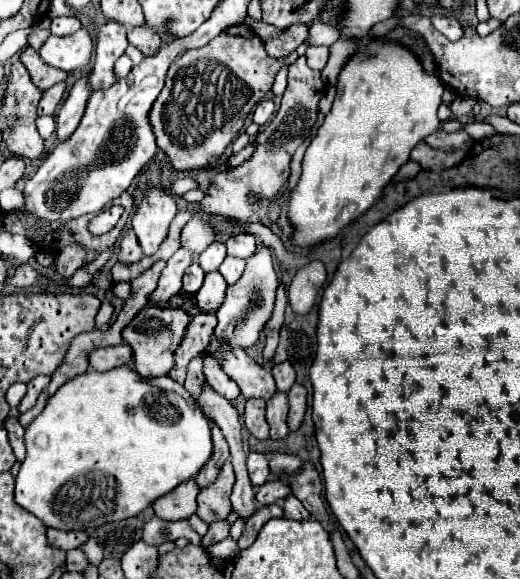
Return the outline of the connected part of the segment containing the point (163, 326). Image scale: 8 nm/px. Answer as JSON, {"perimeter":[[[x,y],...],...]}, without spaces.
{"perimeter":[[[146,305],[132,321],[130,325],[124,327],[126,333],[126,343],[132,347],[134,351],[134,363],[136,363],[136,371],[150,379],[150,377],[164,377],[170,373],[170,369],[174,367],[174,353],[176,347],[180,347],[182,339],[184,339],[184,331],[188,329],[190,323],[190,315],[182,309],[182,307],[152,307]]]}

